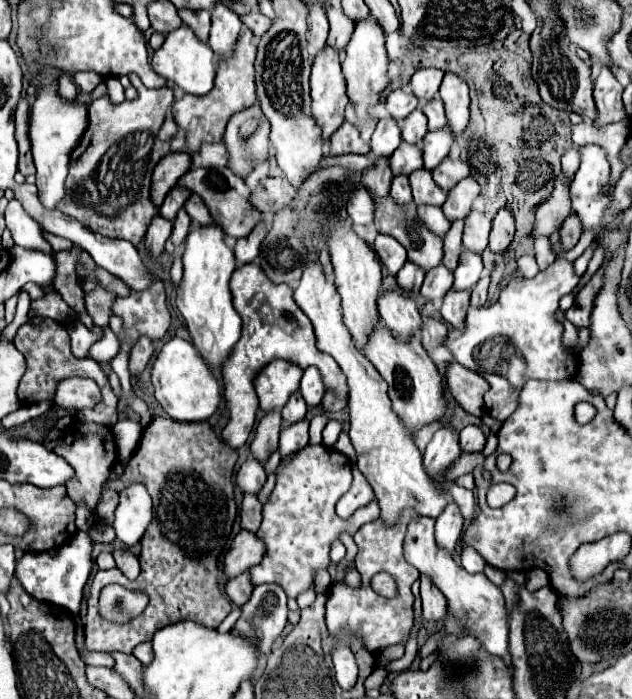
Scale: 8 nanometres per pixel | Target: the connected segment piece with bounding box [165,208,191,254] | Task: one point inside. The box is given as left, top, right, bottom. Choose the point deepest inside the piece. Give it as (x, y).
(182, 223)

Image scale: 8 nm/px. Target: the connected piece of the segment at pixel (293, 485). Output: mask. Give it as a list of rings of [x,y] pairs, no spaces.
[[[323,444],[305,446],[283,470],[277,474],[277,484],[263,506],[263,522],[257,536],[265,542],[267,550],[263,560],[253,566],[253,584],[277,582],[289,598],[305,592],[317,568],[329,566],[329,546],[341,532],[353,534],[357,530],[353,518],[341,520],[335,514],[335,502],[351,488],[351,462],[345,454]]]

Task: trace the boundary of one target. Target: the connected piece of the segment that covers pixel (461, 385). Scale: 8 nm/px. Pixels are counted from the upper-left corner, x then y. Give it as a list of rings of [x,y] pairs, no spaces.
[[[451,362],[447,366],[445,380],[447,380],[447,388],[451,396],[465,412],[473,416],[485,414],[483,394],[489,390],[489,384],[477,372],[469,372],[465,366]]]

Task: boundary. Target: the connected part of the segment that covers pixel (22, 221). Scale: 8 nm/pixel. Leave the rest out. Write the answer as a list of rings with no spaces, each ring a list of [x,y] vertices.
[[[15,198],[5,208],[5,220],[7,220],[7,228],[11,230],[11,236],[17,246],[27,248],[27,250],[39,250],[45,254],[53,254],[49,242],[41,234],[39,224],[23,212],[23,206]]]

